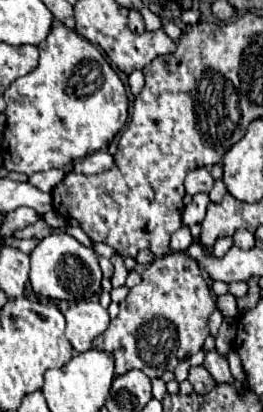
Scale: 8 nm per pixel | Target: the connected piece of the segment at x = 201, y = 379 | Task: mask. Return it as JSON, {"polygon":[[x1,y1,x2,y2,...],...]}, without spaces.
{"polygon":[[199,365,199,367,191,367,191,371,189,371,189,381,191,381,195,393,199,393,199,395,209,393,209,391,217,385,215,379,211,377,211,373,209,373,203,365]]}

